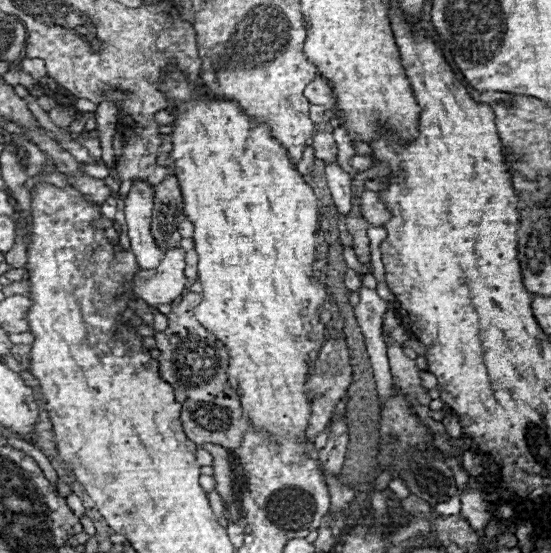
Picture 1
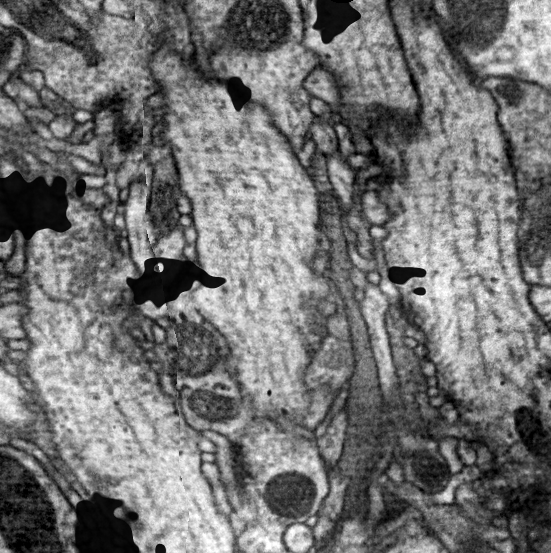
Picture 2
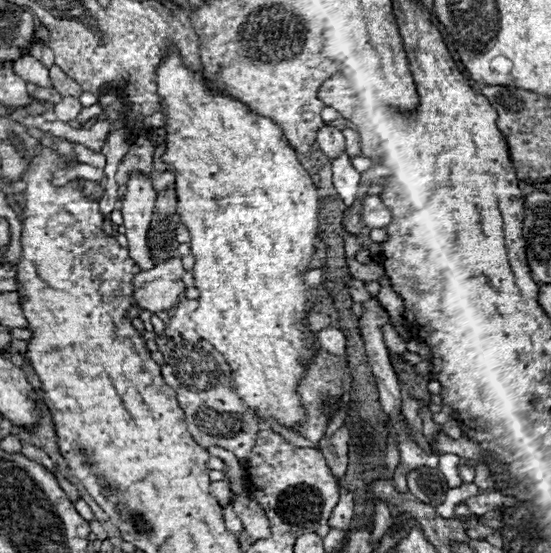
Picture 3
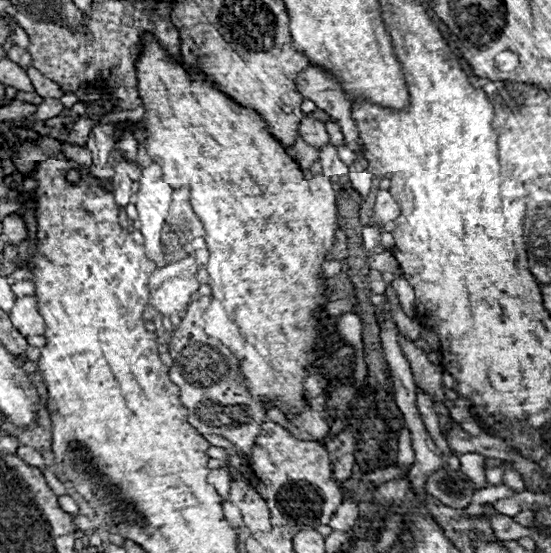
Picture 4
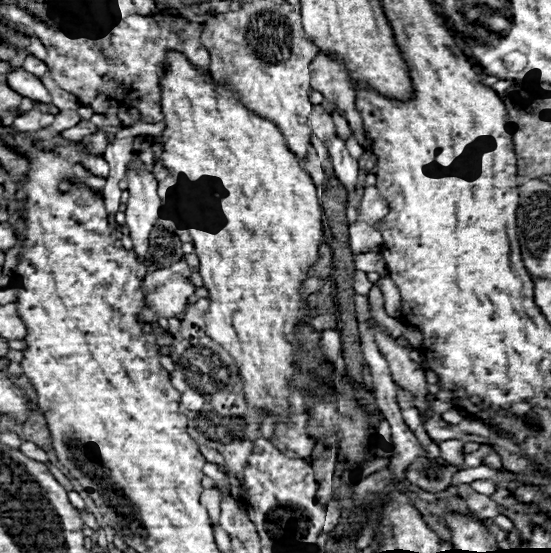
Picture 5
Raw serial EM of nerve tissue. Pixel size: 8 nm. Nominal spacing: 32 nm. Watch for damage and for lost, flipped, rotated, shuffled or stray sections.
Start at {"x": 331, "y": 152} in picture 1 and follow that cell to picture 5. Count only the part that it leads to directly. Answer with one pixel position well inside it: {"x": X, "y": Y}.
{"x": 321, "y": 122}

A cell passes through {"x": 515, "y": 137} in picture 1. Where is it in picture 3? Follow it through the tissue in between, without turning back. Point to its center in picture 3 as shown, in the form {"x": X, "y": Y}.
{"x": 543, "y": 136}

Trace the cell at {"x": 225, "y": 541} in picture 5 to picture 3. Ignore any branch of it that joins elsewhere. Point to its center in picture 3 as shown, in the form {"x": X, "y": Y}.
{"x": 234, "y": 524}

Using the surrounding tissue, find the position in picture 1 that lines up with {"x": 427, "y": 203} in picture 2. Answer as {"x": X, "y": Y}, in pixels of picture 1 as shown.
{"x": 425, "y": 203}

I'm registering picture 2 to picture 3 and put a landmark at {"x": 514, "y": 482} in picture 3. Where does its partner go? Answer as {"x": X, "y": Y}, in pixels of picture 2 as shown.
{"x": 518, "y": 464}

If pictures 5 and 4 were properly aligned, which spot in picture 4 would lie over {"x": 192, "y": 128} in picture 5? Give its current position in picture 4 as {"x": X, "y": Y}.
{"x": 170, "y": 112}

